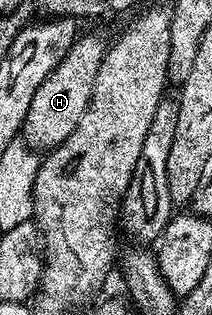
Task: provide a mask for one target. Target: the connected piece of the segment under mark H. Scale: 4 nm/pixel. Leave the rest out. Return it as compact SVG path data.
M76 36L71 49L60 59L53 72L43 80L41 87L37 87L21 130L22 140L31 149L50 151L75 130L90 101L90 93L93 91L104 52L105 42L103 43L101 38Z

